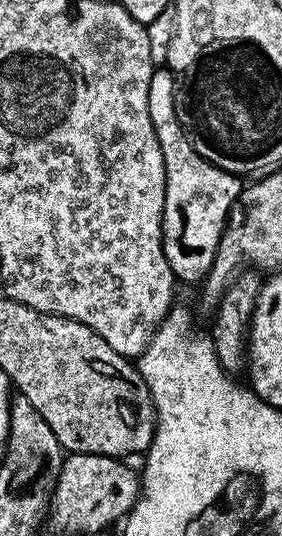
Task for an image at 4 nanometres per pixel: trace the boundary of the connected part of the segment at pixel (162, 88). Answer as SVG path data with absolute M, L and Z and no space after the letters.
M167 69L153 70L150 77L150 121L154 121L154 134L158 136L158 145L162 145L162 161L166 165L162 245L173 276L181 284L199 284L212 267L218 241L229 222L228 210L231 209L232 202L235 204L239 200L242 183L229 171L206 161L206 157L194 149L176 112L177 106L176 76Z

